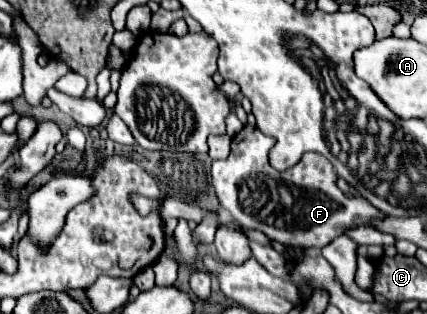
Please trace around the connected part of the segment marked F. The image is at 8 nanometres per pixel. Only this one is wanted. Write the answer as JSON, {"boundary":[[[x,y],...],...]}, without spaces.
{"boundary":[[[246,125],[238,135],[234,135],[228,159],[214,161],[211,165],[212,183],[220,205],[242,227],[258,229],[288,247],[302,245],[322,249],[348,229],[368,227],[372,221],[386,217],[362,195],[344,195],[336,185],[334,167],[326,157],[306,153],[294,167],[280,173],[270,167],[270,147],[270,135],[264,135],[254,125]]]}

